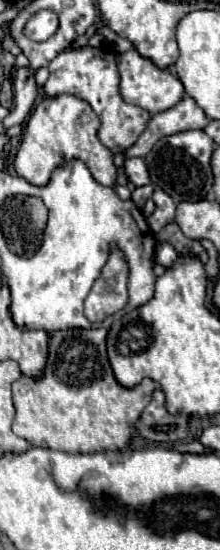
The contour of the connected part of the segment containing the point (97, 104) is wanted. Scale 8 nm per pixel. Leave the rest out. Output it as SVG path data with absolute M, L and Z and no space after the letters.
M81 47L81 49L67 49L59 53L49 65L49 79L43 85L45 95L55 97L61 93L71 93L75 97L85 99L97 117L101 119L99 127L99 139L105 147L109 147L113 153L121 153L129 149L137 139L139 133L147 127L147 121L151 119L151 113L137 107L129 105L119 97L119 53L113 47Z

